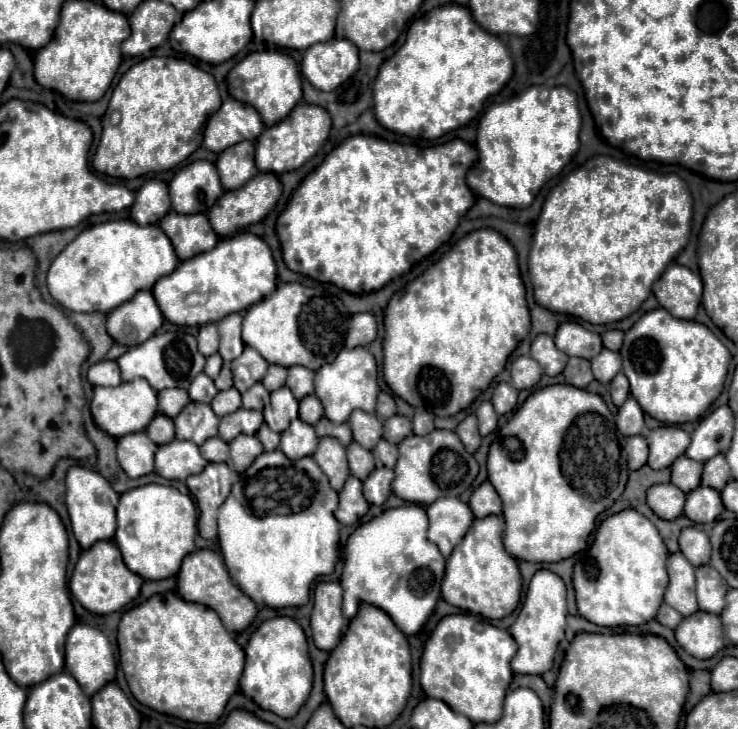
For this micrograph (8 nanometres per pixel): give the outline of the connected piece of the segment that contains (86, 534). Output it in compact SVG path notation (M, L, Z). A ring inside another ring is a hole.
M71 466L67 472L67 510L73 526L73 534L81 548L91 548L91 544L99 540L111 540L117 528L115 522L115 508L119 502L119 494L111 488L111 484L93 470L87 470L83 466Z

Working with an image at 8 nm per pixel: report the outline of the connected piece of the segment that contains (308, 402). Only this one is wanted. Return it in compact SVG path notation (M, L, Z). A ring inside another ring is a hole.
M305 396L299 402L299 418L307 424L317 424L323 418L323 404L317 396Z

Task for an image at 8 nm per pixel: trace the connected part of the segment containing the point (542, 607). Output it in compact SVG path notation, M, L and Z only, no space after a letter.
M549 570L535 572L535 576L529 582L521 612L513 622L513 626L509 628L511 636L519 644L519 650L511 660L511 668L515 674L543 674L551 670L557 646L565 636L565 616L567 616L567 602L563 580Z

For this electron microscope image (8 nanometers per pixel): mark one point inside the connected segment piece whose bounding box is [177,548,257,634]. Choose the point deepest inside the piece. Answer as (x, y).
(203, 578)

